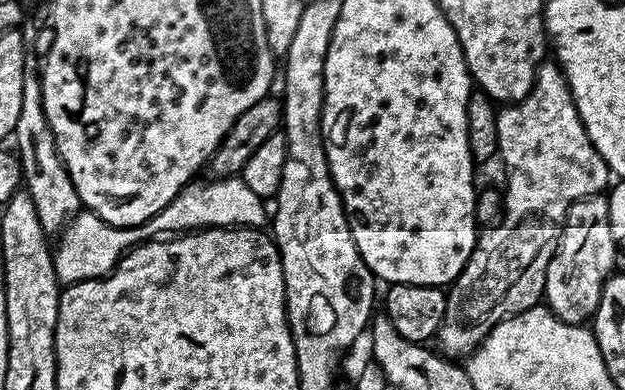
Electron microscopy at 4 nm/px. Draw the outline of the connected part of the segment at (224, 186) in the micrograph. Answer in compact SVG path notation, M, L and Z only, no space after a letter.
M240 175L223 176L205 180L202 184L190 182L181 189L167 207L155 217L156 223L161 223L172 234L188 234L207 228L235 228L248 226L260 229L261 223L266 223L266 201L259 194L253 193L243 182Z

